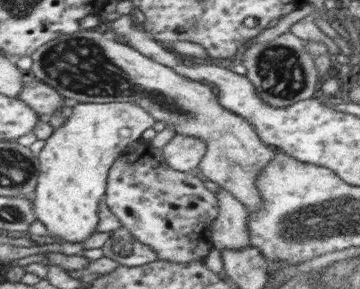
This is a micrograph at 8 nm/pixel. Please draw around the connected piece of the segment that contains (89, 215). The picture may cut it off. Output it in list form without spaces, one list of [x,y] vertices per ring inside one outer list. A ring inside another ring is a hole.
[[[126,102],[110,103],[72,103],[66,122],[57,128],[45,140],[46,144],[39,152],[40,176],[34,191],[33,210],[35,217],[46,226],[48,235],[64,242],[84,242],[100,225],[98,222],[98,204],[104,196],[106,176],[112,162],[120,152],[134,140],[142,136],[144,130],[152,128],[156,119],[138,104]]]

